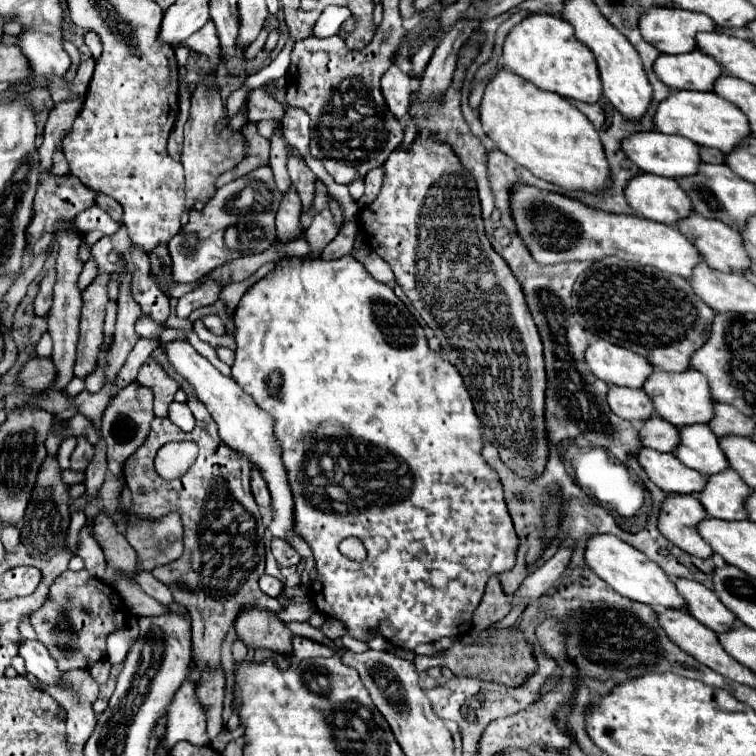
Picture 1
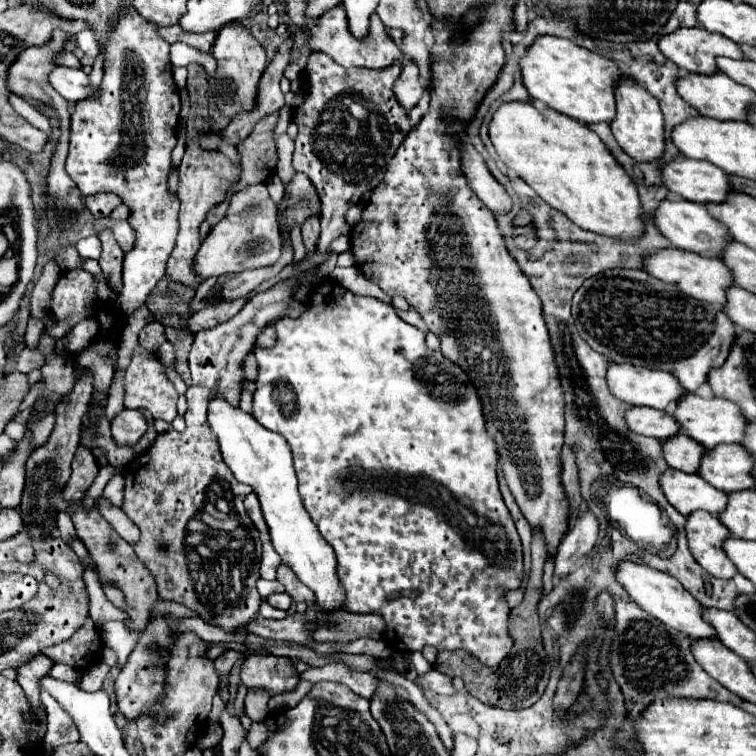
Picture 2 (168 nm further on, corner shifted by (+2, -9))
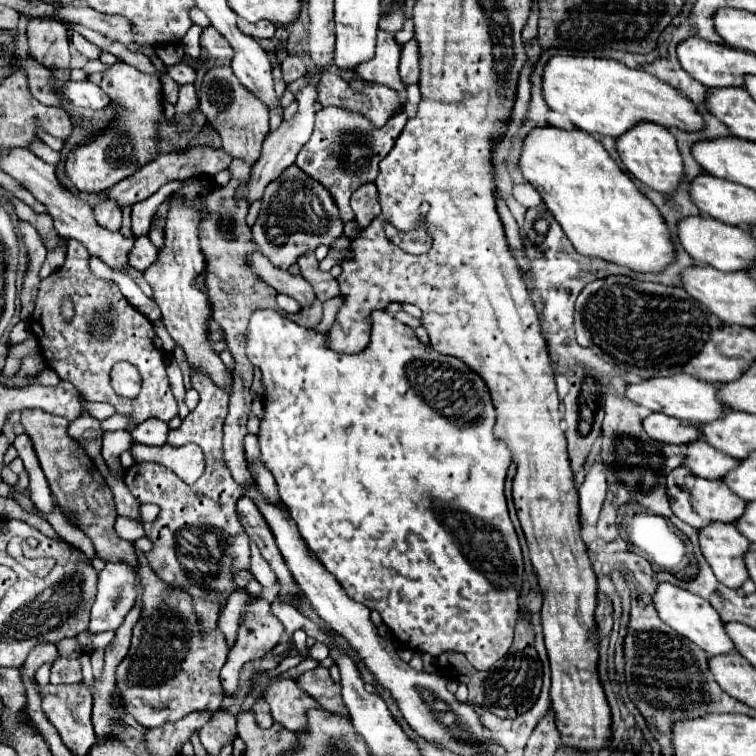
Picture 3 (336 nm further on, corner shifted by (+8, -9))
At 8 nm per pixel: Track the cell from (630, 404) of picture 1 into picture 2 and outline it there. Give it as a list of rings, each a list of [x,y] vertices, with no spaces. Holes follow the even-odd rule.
[[[629,406],[625,412],[625,420],[633,432],[643,434],[643,436],[667,440],[679,434],[679,422],[667,410]]]

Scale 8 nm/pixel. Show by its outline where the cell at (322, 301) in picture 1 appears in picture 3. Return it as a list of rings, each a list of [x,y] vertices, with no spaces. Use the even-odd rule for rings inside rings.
[[[257,310],[249,322],[249,332],[247,332],[247,356],[251,364],[259,366],[261,368],[261,384],[263,384],[263,390],[265,390],[265,396],[263,396],[263,418],[261,418],[261,426],[259,426],[259,444],[261,444],[261,454],[263,454],[263,462],[265,466],[271,470],[271,474],[275,476],[275,482],[277,482],[277,488],[279,488],[279,496],[281,500],[285,502],[285,506],[289,508],[293,520],[297,522],[297,528],[301,532],[301,536],[305,538],[305,542],[313,548],[313,552],[317,554],[317,558],[335,574],[335,578],[339,580],[339,584],[347,590],[347,594],[365,604],[369,610],[377,610],[383,618],[383,622],[389,626],[391,634],[395,640],[399,640],[401,644],[405,644],[407,648],[413,648],[415,652],[427,652],[431,656],[435,654],[441,654],[445,650],[453,650],[453,652],[461,652],[467,656],[467,660],[477,668],[477,670],[489,670],[499,658],[503,658],[513,642],[513,628],[515,628],[515,622],[517,622],[517,612],[519,612],[519,604],[517,604],[517,598],[519,598],[519,590],[521,590],[521,584],[523,584],[523,558],[521,558],[521,548],[519,548],[519,540],[517,540],[517,534],[515,534],[515,528],[509,520],[509,514],[507,514],[507,502],[505,502],[505,494],[503,494],[503,484],[505,484],[505,476],[507,476],[507,468],[511,464],[511,454],[507,450],[507,446],[503,446],[495,434],[493,434],[493,422],[495,422],[495,410],[493,410],[493,404],[491,404],[491,398],[489,398],[489,390],[485,386],[485,382],[471,370],[467,372],[467,366],[461,364],[457,358],[453,356],[439,356],[431,346],[423,346],[413,328],[397,322],[395,318],[391,318],[385,310],[373,310],[371,312],[371,342],[365,350],[357,352],[357,354],[343,354],[343,352],[335,352],[329,348],[329,340],[327,340],[327,332],[317,332],[315,328],[305,328],[305,326],[299,326],[297,322],[289,320],[289,318],[283,318],[281,314],[277,314],[275,310]]]

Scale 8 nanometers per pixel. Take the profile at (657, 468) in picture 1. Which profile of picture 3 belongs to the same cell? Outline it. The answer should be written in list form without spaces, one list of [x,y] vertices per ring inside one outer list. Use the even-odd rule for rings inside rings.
[[[685,468],[671,472],[671,476],[667,480],[667,496],[669,496],[673,514],[697,530],[713,520],[735,522],[743,514],[743,508],[745,508],[745,500],[737,498],[737,494],[731,494],[731,490],[723,482],[697,478],[693,474],[689,474],[689,470],[685,470]]]

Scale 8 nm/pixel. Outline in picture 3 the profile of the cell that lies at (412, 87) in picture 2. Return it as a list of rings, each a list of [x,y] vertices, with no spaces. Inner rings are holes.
[[[409,40],[401,48],[401,64],[399,64],[399,76],[405,86],[419,82],[419,58],[417,58],[417,42]]]

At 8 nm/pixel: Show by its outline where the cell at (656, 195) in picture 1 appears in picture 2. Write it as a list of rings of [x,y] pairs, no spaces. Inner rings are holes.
[[[663,200],[661,206],[657,208],[655,214],[655,224],[659,226],[661,234],[673,242],[675,248],[685,250],[685,252],[695,252],[701,256],[721,256],[721,250],[727,248],[727,242],[731,242],[729,230],[715,220],[707,208],[695,202],[685,202],[685,200]]]

